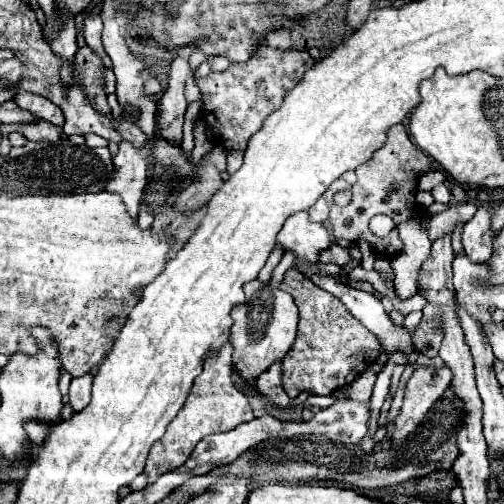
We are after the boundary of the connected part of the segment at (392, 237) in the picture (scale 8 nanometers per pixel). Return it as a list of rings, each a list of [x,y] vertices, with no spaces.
[[[395,125],[393,129],[389,129],[385,145],[379,151],[375,151],[375,155],[365,165],[355,169],[357,183],[351,187],[353,199],[347,207],[341,209],[333,203],[331,189],[327,193],[323,193],[323,197],[325,195],[329,197],[329,211],[331,211],[329,213],[329,229],[335,235],[335,239],[347,239],[351,243],[363,239],[371,245],[375,255],[395,257],[403,249],[403,241],[399,239],[397,227],[387,237],[379,239],[369,231],[369,217],[373,217],[377,213],[383,213],[383,215],[389,215],[395,221],[395,225],[399,225],[403,221],[409,221],[413,217],[419,217],[423,211],[415,203],[417,179],[419,179],[421,173],[425,173],[429,169],[433,169],[433,161],[421,149],[417,149],[411,143],[405,125]]]

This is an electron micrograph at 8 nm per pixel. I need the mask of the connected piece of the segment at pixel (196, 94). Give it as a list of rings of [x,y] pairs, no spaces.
[[[190,75],[189,79],[186,82],[185,97],[188,104],[193,101],[201,100],[201,92],[197,91],[197,85],[194,79],[194,75]]]

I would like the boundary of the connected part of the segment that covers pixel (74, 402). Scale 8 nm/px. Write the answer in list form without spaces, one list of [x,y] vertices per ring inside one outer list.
[[[87,373],[83,377],[77,377],[77,379],[71,379],[69,405],[71,405],[73,413],[79,413],[81,409],[87,407],[89,399],[91,399],[91,381],[93,381],[91,373]]]

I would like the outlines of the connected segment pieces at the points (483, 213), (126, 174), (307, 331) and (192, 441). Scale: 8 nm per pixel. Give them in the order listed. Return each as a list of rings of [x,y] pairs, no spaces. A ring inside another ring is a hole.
[[[479,207],[475,217],[463,227],[463,251],[473,263],[485,263],[493,253],[493,233],[489,223],[489,207]]]
[[[119,143],[119,153],[113,159],[113,181],[105,185],[105,191],[121,195],[127,213],[137,221],[137,211],[141,203],[143,189],[147,185],[147,165],[149,165],[149,147],[135,149],[131,143]]]
[[[291,267],[281,281],[281,289],[293,295],[299,307],[299,333],[293,349],[281,363],[283,369],[283,389],[289,397],[297,397],[299,391],[313,391],[315,395],[331,395],[337,389],[353,383],[361,375],[361,367],[375,363],[377,353],[383,351],[381,343],[373,333],[369,333],[347,309],[345,305],[313,285],[297,267]]]
[[[227,343],[221,353],[209,361],[205,361],[203,365],[203,373],[195,379],[193,383],[193,389],[183,405],[183,409],[177,413],[177,417],[169,423],[165,435],[161,437],[161,441],[157,441],[151,451],[149,451],[149,457],[147,457],[147,465],[145,465],[145,475],[147,475],[147,485],[153,485],[153,481],[157,481],[159,475],[163,473],[169,473],[177,467],[181,467],[191,451],[195,449],[195,445],[211,435],[211,433],[223,433],[223,431],[231,431],[235,429],[239,423],[245,423],[245,421],[251,421],[255,415],[253,415],[253,409],[251,409],[251,403],[247,399],[247,395],[243,395],[235,383],[231,381],[231,375],[233,375],[233,363],[231,363],[231,345]]]

